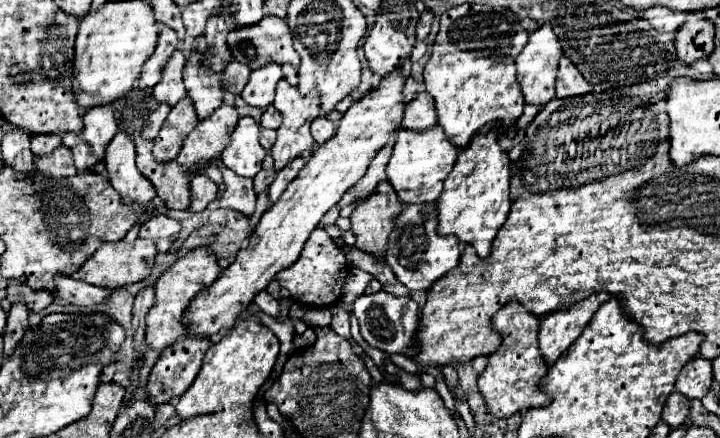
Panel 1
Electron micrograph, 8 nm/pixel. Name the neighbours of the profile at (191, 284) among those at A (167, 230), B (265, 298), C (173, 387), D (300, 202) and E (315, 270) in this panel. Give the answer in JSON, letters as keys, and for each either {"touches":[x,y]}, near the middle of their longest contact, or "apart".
{"A":"apart","B":"apart","C":{"touches":[174,342]},"D":{"touches":[194,298]},"E":"apart"}

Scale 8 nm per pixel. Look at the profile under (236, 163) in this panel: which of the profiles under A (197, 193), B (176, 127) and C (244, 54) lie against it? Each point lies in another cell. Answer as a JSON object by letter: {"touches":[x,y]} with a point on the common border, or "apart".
{"A":"apart","B":"apart","C":"apart"}

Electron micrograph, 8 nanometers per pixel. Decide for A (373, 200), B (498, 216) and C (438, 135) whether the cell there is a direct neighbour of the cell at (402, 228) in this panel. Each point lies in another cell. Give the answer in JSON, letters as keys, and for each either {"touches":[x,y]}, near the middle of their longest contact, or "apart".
{"A":{"touches":[391,230]},"B":{"touches":[438,226]},"C":{"touches":[420,202]}}

